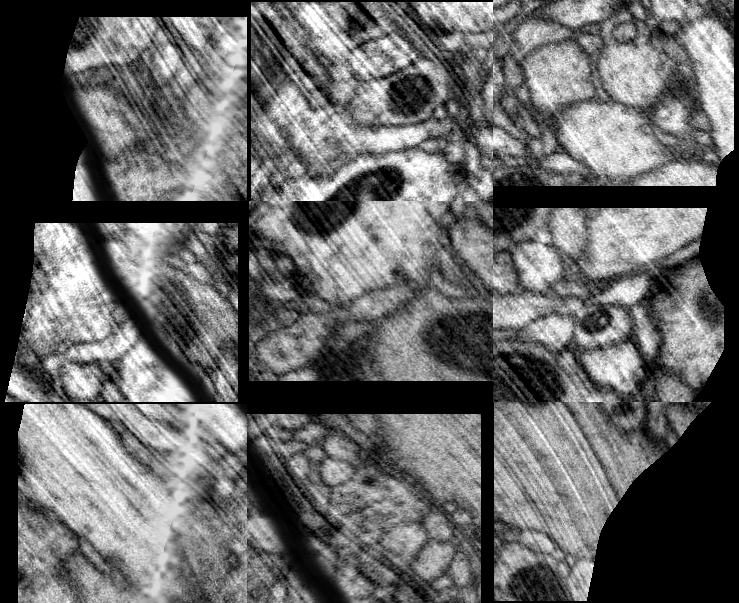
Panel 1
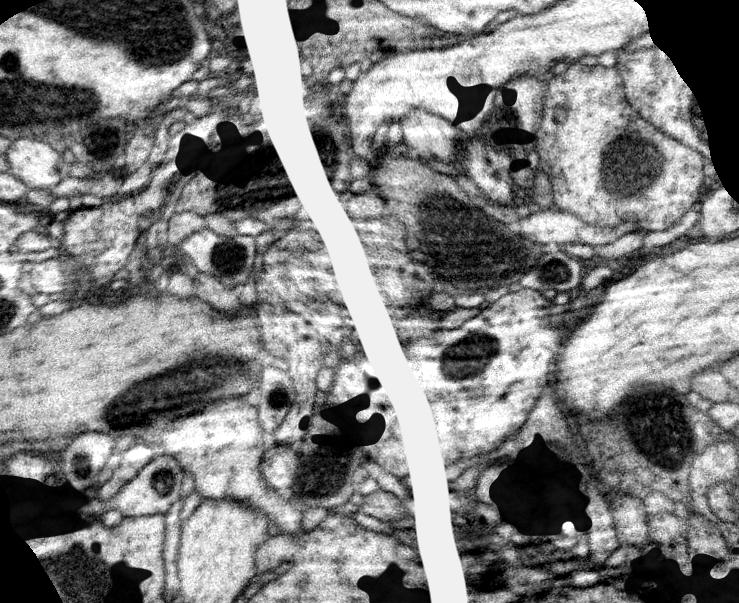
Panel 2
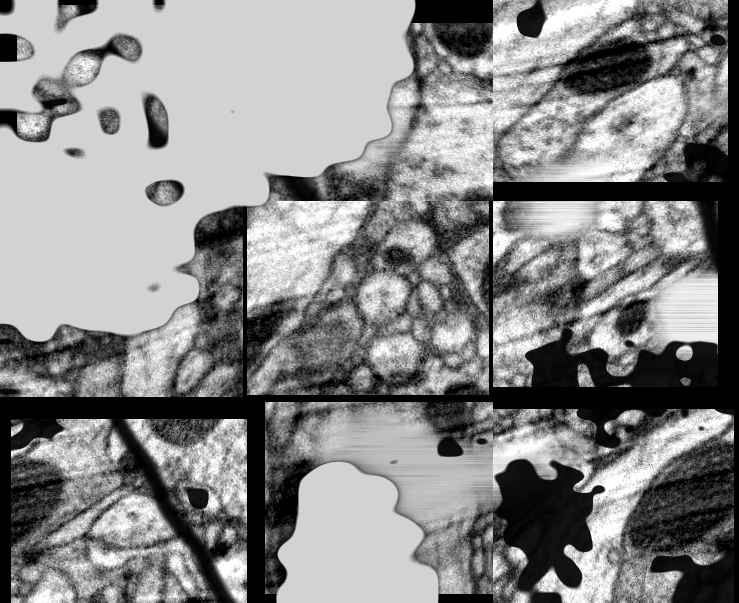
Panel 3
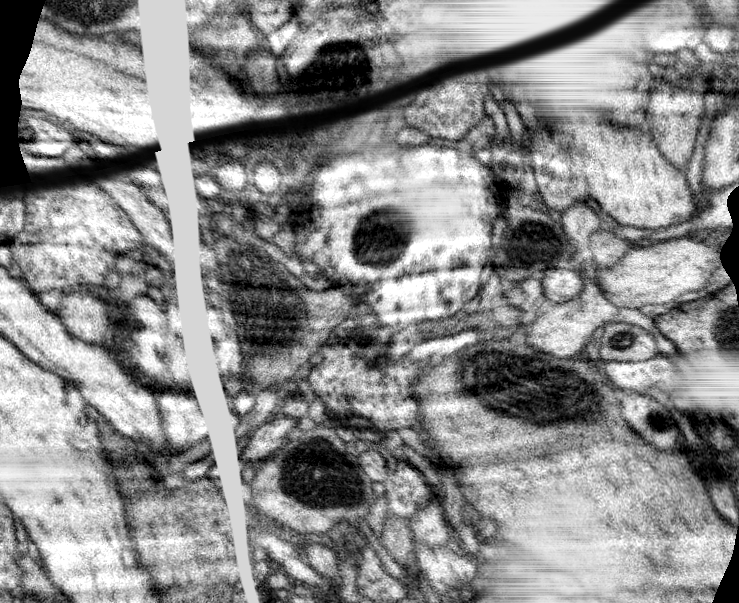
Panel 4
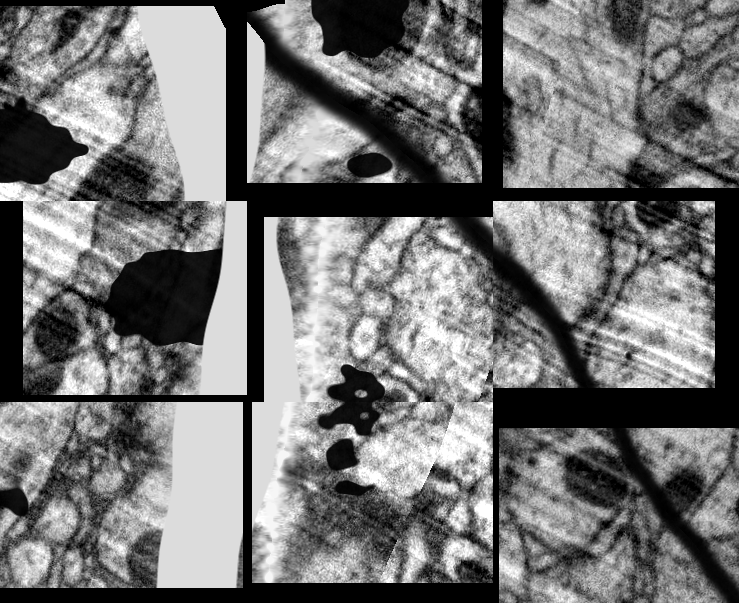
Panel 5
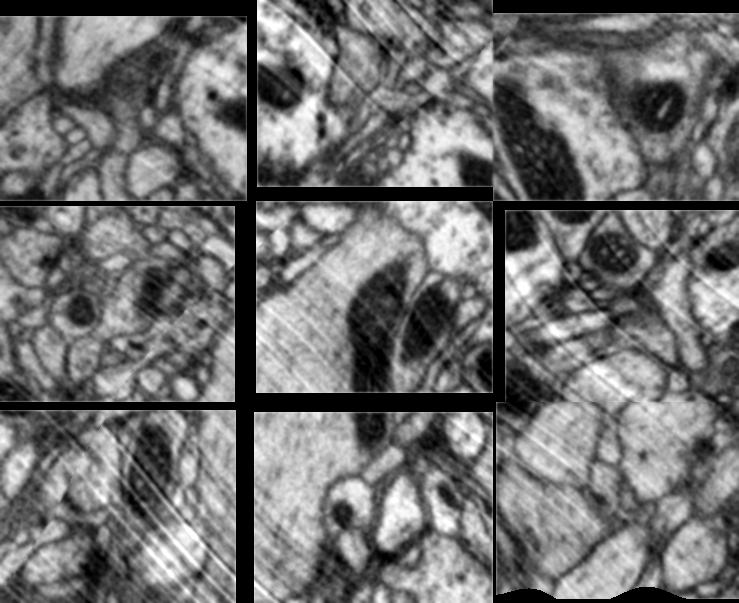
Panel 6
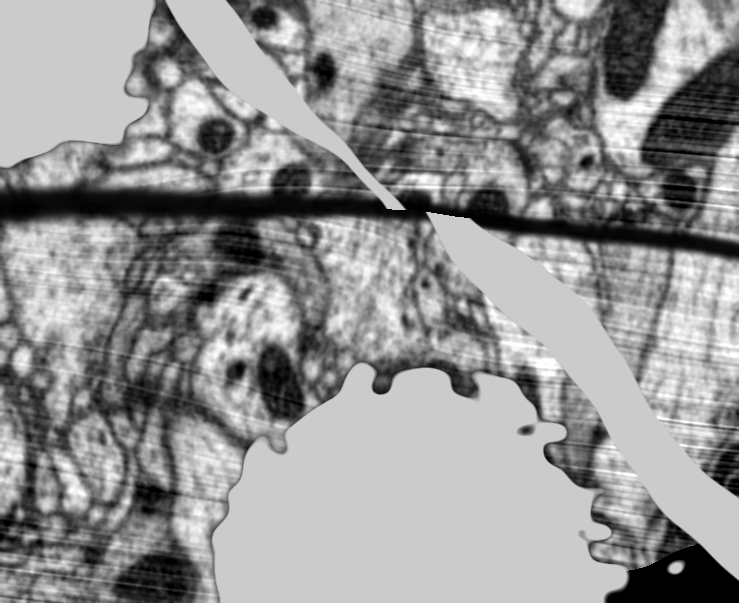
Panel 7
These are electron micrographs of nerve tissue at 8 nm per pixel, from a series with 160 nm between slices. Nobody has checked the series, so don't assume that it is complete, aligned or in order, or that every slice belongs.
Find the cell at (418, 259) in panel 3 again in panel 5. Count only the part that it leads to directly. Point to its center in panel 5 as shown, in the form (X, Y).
(59, 522)

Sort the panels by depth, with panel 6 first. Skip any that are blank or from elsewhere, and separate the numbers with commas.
6, 1, 4, 2, 7, 5, 3

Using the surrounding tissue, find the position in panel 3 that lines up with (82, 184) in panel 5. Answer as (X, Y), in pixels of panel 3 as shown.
(656, 493)

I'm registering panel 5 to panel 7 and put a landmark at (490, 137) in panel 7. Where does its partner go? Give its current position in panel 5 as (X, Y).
(154, 438)

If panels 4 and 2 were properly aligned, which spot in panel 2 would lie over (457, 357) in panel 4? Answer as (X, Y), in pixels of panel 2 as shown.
(280, 350)

